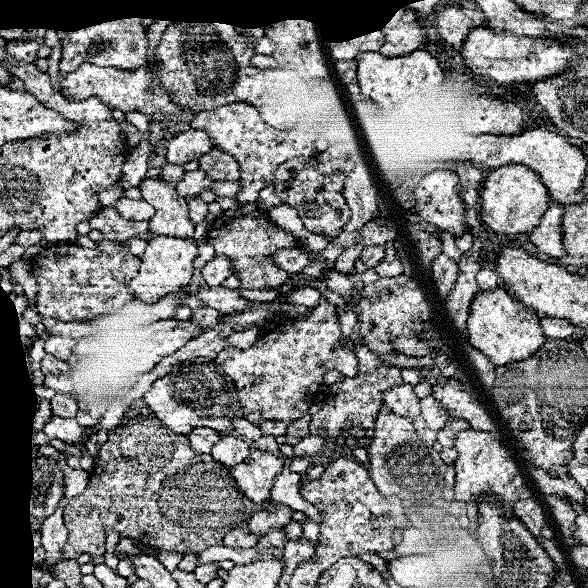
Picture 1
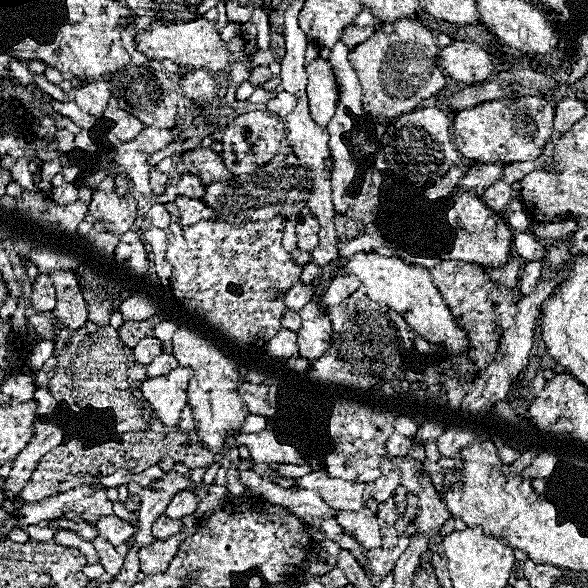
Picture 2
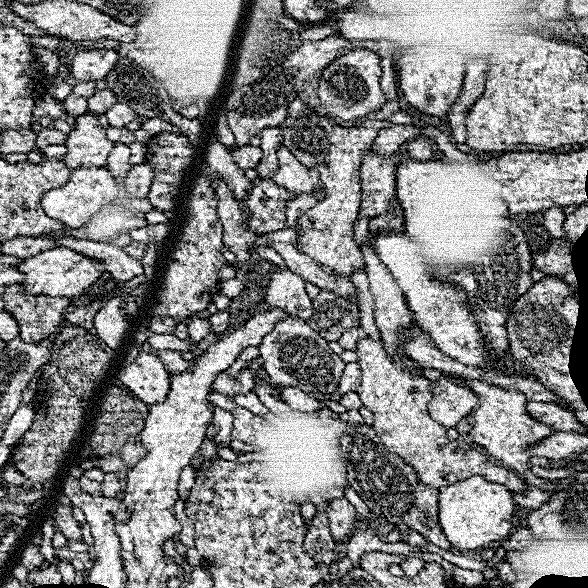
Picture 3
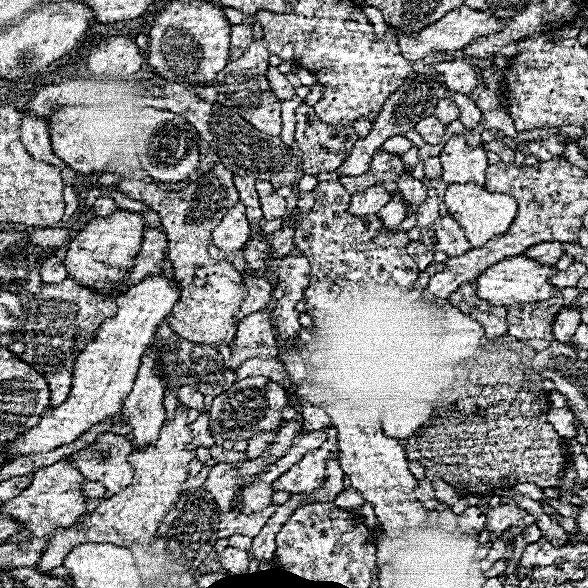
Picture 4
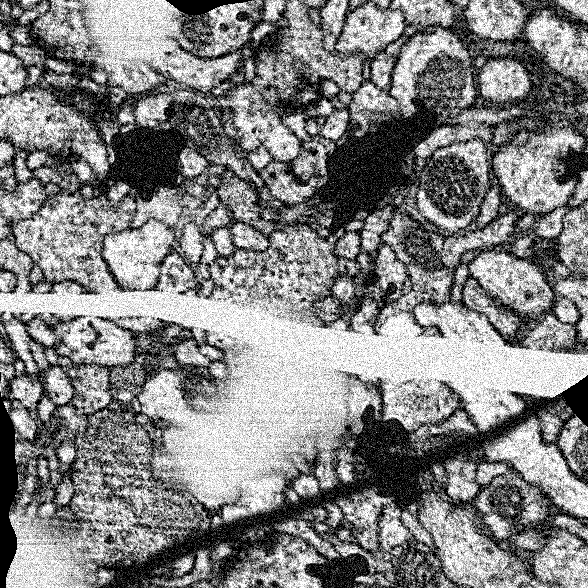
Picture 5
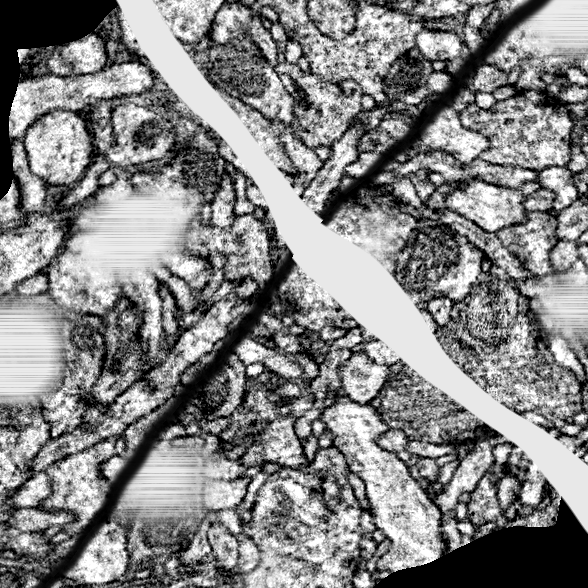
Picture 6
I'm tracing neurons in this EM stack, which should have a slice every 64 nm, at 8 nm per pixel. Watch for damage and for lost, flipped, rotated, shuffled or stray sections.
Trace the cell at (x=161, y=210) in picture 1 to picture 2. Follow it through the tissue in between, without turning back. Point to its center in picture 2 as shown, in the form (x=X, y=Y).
(x=104, y=207)

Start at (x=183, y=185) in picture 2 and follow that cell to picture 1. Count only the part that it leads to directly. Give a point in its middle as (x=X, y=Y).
(x=214, y=273)

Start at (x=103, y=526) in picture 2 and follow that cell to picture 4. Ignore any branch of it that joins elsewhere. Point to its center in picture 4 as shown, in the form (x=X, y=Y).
(x=472, y=520)

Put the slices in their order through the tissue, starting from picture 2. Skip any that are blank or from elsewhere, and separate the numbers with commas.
2, 5, 4, 3, 6, 1

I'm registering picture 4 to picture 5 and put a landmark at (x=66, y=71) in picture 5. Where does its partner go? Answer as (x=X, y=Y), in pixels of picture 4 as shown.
(x=553, y=42)

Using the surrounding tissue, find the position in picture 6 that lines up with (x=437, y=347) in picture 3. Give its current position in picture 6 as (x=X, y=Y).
(x=112, y=417)

